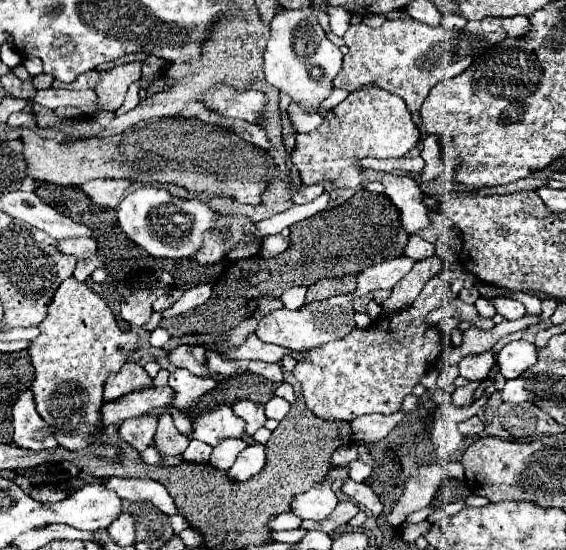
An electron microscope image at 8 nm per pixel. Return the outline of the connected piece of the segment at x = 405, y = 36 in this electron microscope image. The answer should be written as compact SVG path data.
M525 16L511 18L483 18L467 22L463 30L445 30L443 26L431 28L417 20L387 20L379 28L369 28L365 24L349 26L343 40L349 52L343 56L343 70L333 80L335 88L353 92L361 86L375 84L395 96L401 96L407 110L419 112L421 98L441 80L461 74L473 60L475 54L491 48L505 38L519 38L529 30L529 20Z

